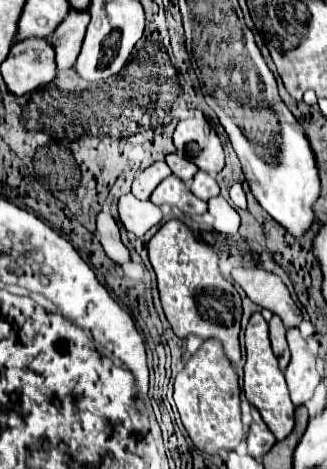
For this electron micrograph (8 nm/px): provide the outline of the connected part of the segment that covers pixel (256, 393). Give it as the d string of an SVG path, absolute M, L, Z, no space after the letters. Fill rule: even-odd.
M253 313L247 329L245 329L245 349L247 349L247 363L245 363L245 397L251 405L255 405L263 417L263 421L267 423L267 427L271 429L271 433L277 437L277 441L285 439L291 431L293 431L293 403L289 399L289 391L287 391L287 383L281 371L285 371L287 363L289 363L289 347L285 341L285 325L283 321L273 315L269 321L269 331L267 331L267 321L261 317L261 313ZM273 345L273 351L271 351ZM279 359L279 365L277 365ZM281 367L281 371L279 371Z

